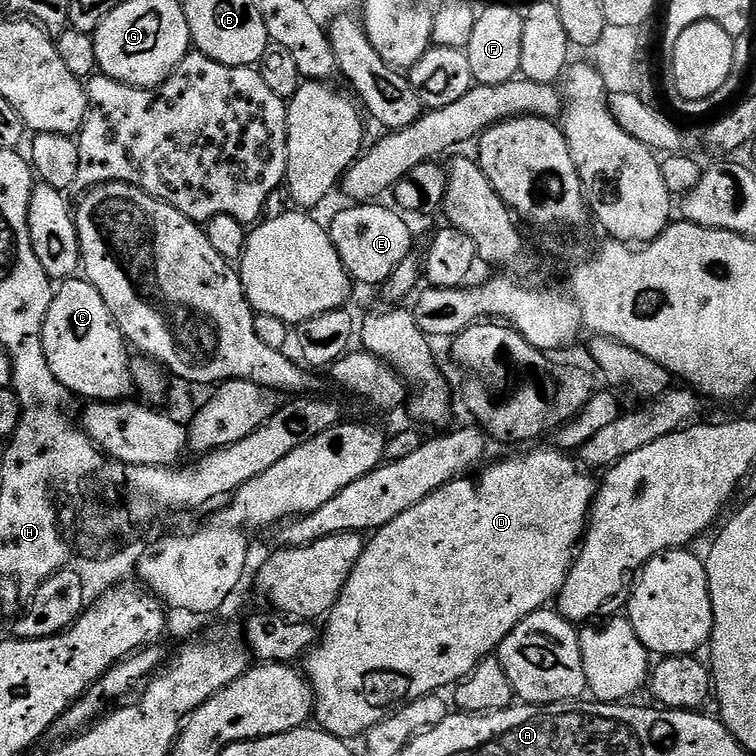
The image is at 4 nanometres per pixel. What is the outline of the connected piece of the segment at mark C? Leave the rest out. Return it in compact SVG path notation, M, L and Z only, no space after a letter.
M69 278L55 289L42 330L42 346L46 350L46 362L50 362L50 370L54 370L54 378L58 378L58 382L62 382L62 386L66 386L73 397L85 396L88 402L107 402L126 400L133 395L129 345L114 322L106 302L102 302L102 294L98 294L98 290L94 290L86 278Z

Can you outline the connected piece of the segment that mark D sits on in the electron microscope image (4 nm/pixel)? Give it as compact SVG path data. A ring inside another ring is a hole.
M549 446L549 448L536 448L533 452L524 452L521 456L512 456L509 460L500 460L497 464L490 465L477 480L468 480L472 478L451 480L446 486L442 486L438 490L434 490L426 498L422 498L422 502L418 502L418 506L410 506L410 510L406 510L406 514L398 514L398 518L394 518L394 522L377 528L371 539L365 543L362 558L358 558L358 566L354 566L354 570L350 574L350 578L346 582L346 586L342 590L338 602L332 607L332 611L328 613L326 619L323 621L323 624L325 623L324 628L322 624L322 631L319 633L316 647L313 648L306 657L306 663L308 663L308 668L306 667L306 679L308 683L312 685L315 723L323 728L325 732L334 734L337 738L345 742L352 742L352 739L354 739L355 736L357 736L357 738L363 737L371 728L378 726L378 722L382 722L386 717L392 715L396 709L404 707L405 704L422 698L423 696L431 696L444 690L440 688L449 687L448 689L451 689L453 686L459 684L460 681L470 675L482 661L489 659L489 657L499 649L500 643L508 637L510 630L514 630L514 626L518 626L518 622L525 620L531 612L539 612L545 606L551 605L548 603L550 603L551 600L553 603L553 601L559 597L562 586L568 577L568 572L572 568L572 561L576 559L578 545L583 541L584 533L590 523L592 501L596 499L598 484L595 479L592 481L587 475L591 476L571 455L561 452L559 448L555 446Z

